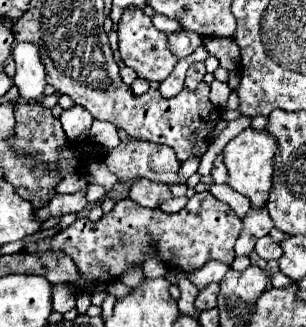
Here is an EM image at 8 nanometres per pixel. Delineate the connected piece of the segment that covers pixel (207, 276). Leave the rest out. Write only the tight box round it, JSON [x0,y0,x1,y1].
[190,260,228,290]

